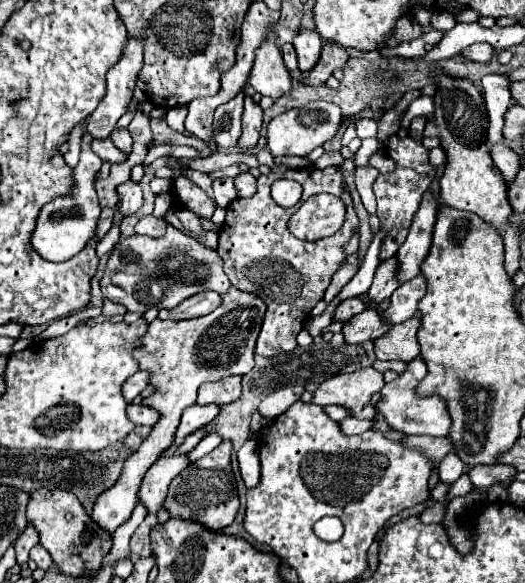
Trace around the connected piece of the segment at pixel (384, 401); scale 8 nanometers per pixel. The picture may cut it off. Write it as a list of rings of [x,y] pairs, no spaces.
[[[421,357],[413,359],[409,363],[409,367],[405,369],[405,373],[401,373],[395,381],[387,383],[381,389],[381,397],[377,401],[377,409],[379,413],[387,419],[387,423],[397,429],[403,431],[405,435],[437,435],[437,437],[445,437],[449,433],[449,413],[445,411],[445,403],[441,403],[441,399],[435,397],[419,397],[417,395],[417,383],[427,375],[427,367],[425,361]]]

